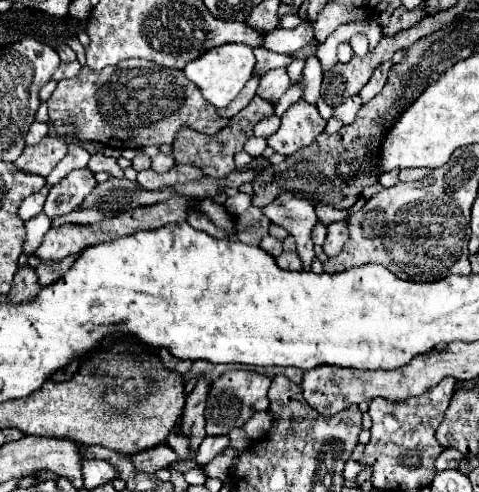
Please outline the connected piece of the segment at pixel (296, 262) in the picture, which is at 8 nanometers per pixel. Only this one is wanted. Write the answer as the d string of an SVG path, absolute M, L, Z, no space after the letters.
M282 252L276 262L286 270L302 270L302 258L298 256L298 252Z

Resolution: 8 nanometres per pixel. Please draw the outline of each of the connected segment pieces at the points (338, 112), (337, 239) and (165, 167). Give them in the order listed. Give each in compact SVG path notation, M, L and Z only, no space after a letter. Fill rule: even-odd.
M352 96L344 104L340 104L338 108L334 108L334 114L332 116L338 118L338 120L342 120L344 124L352 124L354 118L356 118L356 112L360 110L360 106L362 106L360 98L358 96Z
M350 218L338 220L338 222L332 222L328 226L328 238L324 242L324 252L328 256L336 256L344 248L344 244L348 240L348 220Z
M158 154L156 158L152 158L152 170L156 172L168 172L176 166L174 158L172 156L166 156L166 154Z

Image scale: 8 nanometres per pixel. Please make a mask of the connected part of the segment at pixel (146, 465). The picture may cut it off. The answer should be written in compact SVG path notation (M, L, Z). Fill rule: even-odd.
M164 444L164 446L156 446L152 450L140 452L140 454L132 456L130 460L132 460L132 464L134 464L136 470L142 470L146 474L154 474L156 470L166 468L172 462L176 462L178 456L176 456L176 452L168 444Z

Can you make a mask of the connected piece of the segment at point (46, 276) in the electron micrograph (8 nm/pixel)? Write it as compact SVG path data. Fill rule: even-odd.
M80 254L68 256L68 258L64 258L64 260L48 260L48 262L40 262L38 268L36 268L36 274L38 274L38 278L40 278L40 284L50 286L50 284L58 282L58 280L68 272L68 268L76 262L78 256L80 256Z

